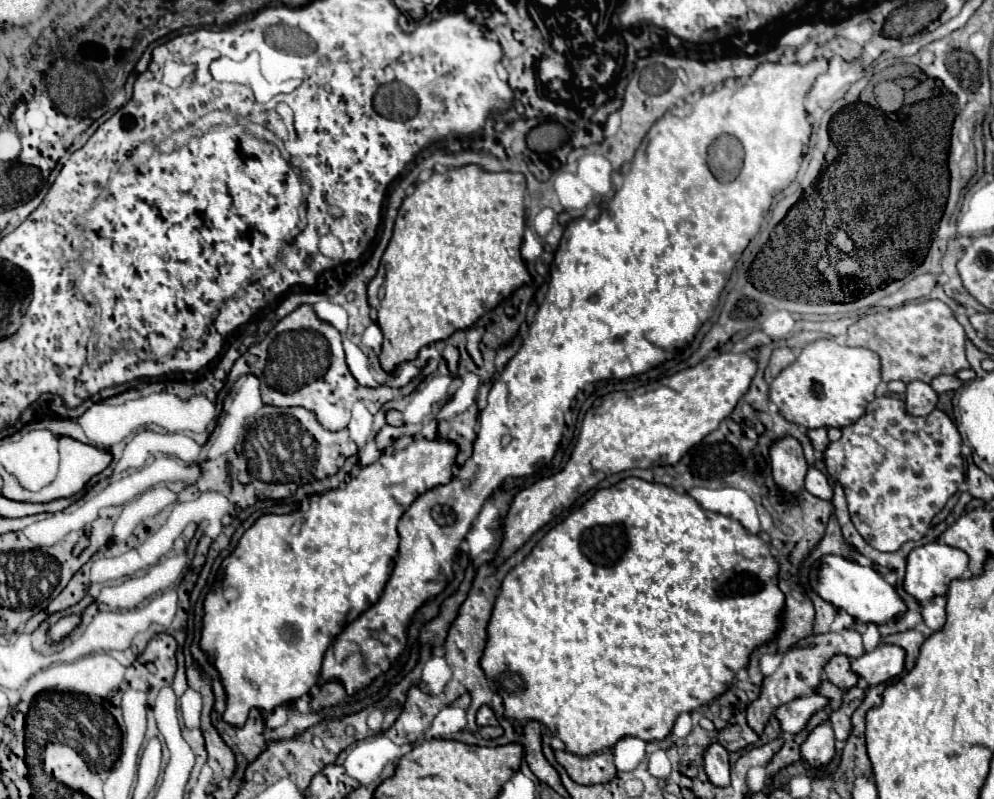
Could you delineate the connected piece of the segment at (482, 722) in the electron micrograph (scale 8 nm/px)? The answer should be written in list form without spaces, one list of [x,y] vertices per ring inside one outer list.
[[[481,706],[479,712],[477,712],[477,726],[483,728],[483,726],[497,726],[497,724],[499,722],[497,722],[495,714],[491,712],[491,708],[489,706]]]

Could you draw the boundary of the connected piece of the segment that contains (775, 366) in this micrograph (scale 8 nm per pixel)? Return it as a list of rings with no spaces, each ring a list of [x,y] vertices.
[[[775,348],[773,354],[771,354],[771,360],[769,360],[769,366],[767,366],[767,378],[775,378],[787,364],[791,364],[795,360],[795,350],[793,348]]]

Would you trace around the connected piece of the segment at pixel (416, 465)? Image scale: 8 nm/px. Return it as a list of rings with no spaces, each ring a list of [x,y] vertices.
[[[417,438],[405,450],[381,454],[377,462],[351,478],[345,488],[329,490],[317,502],[311,502],[307,512],[263,514],[255,520],[239,540],[235,552],[223,560],[223,592],[211,594],[205,600],[201,648],[209,658],[213,654],[213,664],[227,690],[225,722],[243,726],[251,708],[273,710],[301,698],[319,682],[323,654],[337,636],[335,628],[339,632],[373,606],[387,584],[395,556],[399,554],[399,518],[419,494],[453,478],[451,468],[457,452],[459,446],[453,440]]]

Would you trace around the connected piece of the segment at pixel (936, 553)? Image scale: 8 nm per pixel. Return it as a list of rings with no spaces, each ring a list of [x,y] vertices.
[[[929,542],[919,548],[913,548],[907,558],[907,572],[903,580],[903,588],[911,594],[917,602],[927,602],[933,596],[943,596],[949,590],[951,580],[961,578],[967,570],[967,554],[959,548],[951,548],[941,542]]]

